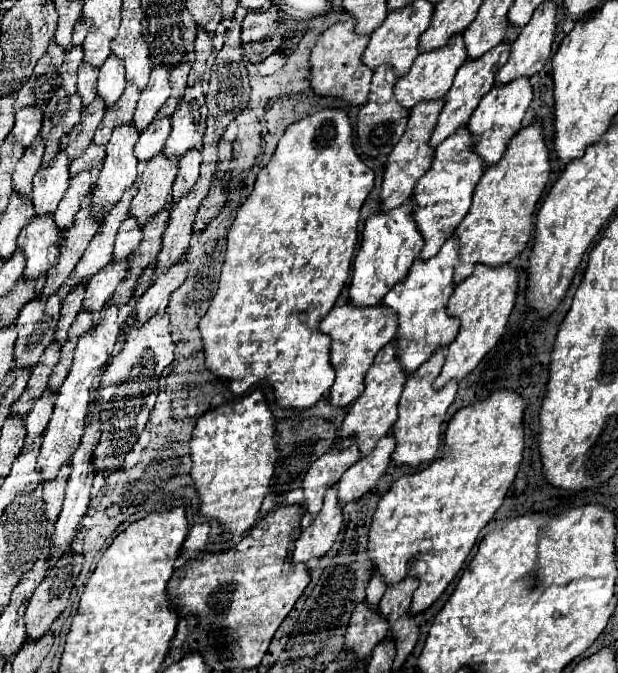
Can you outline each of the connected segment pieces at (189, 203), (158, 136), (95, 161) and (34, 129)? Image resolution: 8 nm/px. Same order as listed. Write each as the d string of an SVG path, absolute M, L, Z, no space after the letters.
M202 164L200 180L196 182L196 186L172 208L166 232L162 236L162 250L156 258L152 280L156 280L156 276L162 276L164 272L168 272L168 268L172 268L174 262L178 264L178 260L186 254L188 242L192 238L194 214L196 214L200 202L204 200L204 196L208 194L212 174L214 174L214 164Z
M156 118L146 132L140 134L136 148L134 148L134 156L140 162L148 162L152 156L160 154L164 148L164 142L170 134L170 118Z
M90 144L90 148L86 148L86 152L82 156L78 156L78 158L72 160L72 164L70 164L70 176L73 178L78 172L82 172L82 170L90 170L90 172L100 170L104 156L106 156L106 148L104 146Z
M22 108L16 114L16 124L12 128L14 142L28 148L28 144L38 136L40 126L42 126L42 112L38 112L34 108Z

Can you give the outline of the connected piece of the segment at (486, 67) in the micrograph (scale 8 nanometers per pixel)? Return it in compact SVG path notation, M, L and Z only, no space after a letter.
M502 42L502 44L494 46L492 50L488 50L486 54L482 54L480 58L466 60L466 62L458 68L456 78L454 78L454 84L452 84L450 92L446 94L446 104L444 104L444 108L442 108L442 112L440 112L438 124L436 124L436 128L434 128L434 132L432 132L432 138L430 138L430 144L432 144L434 148L436 148L442 140L446 140L450 134L454 134L458 126L462 126L462 124L466 124L466 122L470 120L470 116L472 116L472 112L476 110L476 106L478 106L478 102L482 100L482 96L488 94L490 88L494 86L494 76L496 76L496 72L506 64L506 60L508 60L508 56L510 56L510 48L512 48L510 42Z

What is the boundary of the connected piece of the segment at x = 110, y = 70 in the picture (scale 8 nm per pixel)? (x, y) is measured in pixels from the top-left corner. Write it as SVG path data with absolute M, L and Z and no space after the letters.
M110 56L98 74L98 96L104 100L106 108L112 108L124 92L124 64L120 58Z

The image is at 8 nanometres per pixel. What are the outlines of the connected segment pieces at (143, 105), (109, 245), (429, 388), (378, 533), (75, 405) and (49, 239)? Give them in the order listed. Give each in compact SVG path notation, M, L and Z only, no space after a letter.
M154 66L150 72L150 82L142 90L136 112L134 112L134 128L142 132L154 118L160 106L168 100L170 96L170 84L168 84L168 70L164 66Z
M134 184L134 188L130 188L122 196L122 200L104 216L98 234L92 238L84 256L80 258L80 262L74 268L72 288L74 288L74 284L82 284L82 282L90 280L90 276L94 276L98 270L106 268L106 264L112 262L112 248L114 248L118 226L122 224L122 220L128 218L128 208L130 208L130 202L136 196L136 192L138 192L138 186Z
M436 348L434 356L426 360L412 376L408 376L400 404L398 404L398 420L392 428L392 434L396 438L396 450L392 454L392 460L396 464L422 464L434 460L438 446L440 446L440 426L444 422L448 406L454 402L458 382L450 380L442 390L434 388L434 380L438 378L444 364L444 348Z
M506 388L492 392L490 396L486 396L486 400L478 400L478 404L470 404L470 408L460 408L448 422L440 458L430 462L424 470L404 474L394 480L390 490L378 502L368 540L370 560L384 576L386 584L394 584L408 574L408 560L416 558L410 572L420 580L420 586L414 592L410 608L412 614L426 610L446 590L446 586L464 566L464 560L474 548L480 530L492 520L494 512L500 508L522 462L524 410L526 400L518 392Z
M108 308L100 316L96 316L92 332L84 334L78 340L70 374L66 376L64 384L60 386L60 390L56 394L54 412L52 412L52 418L48 422L48 428L44 432L44 436L42 436L42 448L40 448L40 454L38 454L38 474L44 480L54 478L58 474L60 466L72 458L74 448L78 448L84 426L86 426L86 412L88 412L88 406L90 406L90 390L96 384L98 376L104 372L104 366L108 364L108 360L112 356L112 348L118 340L118 332L120 332L118 310Z
M34 216L18 236L18 248L26 256L24 278L38 280L42 274L48 274L50 264L58 260L58 240L60 232L52 216Z

